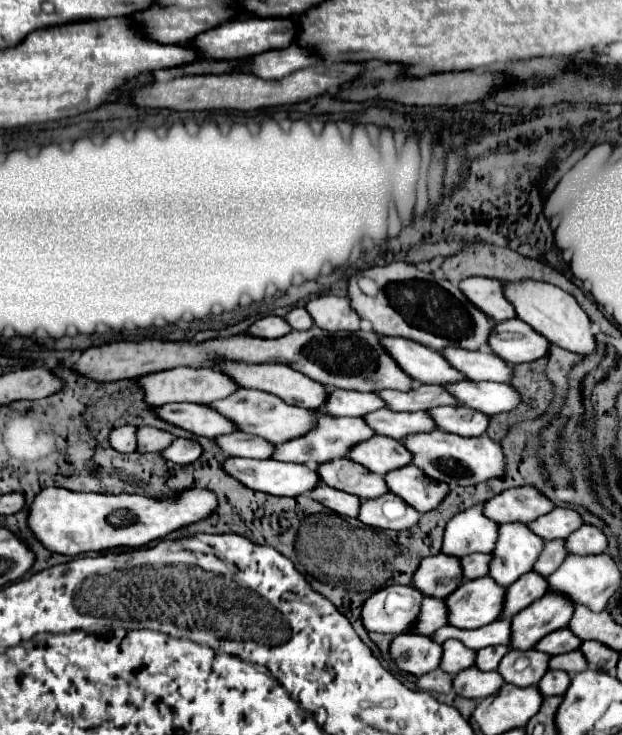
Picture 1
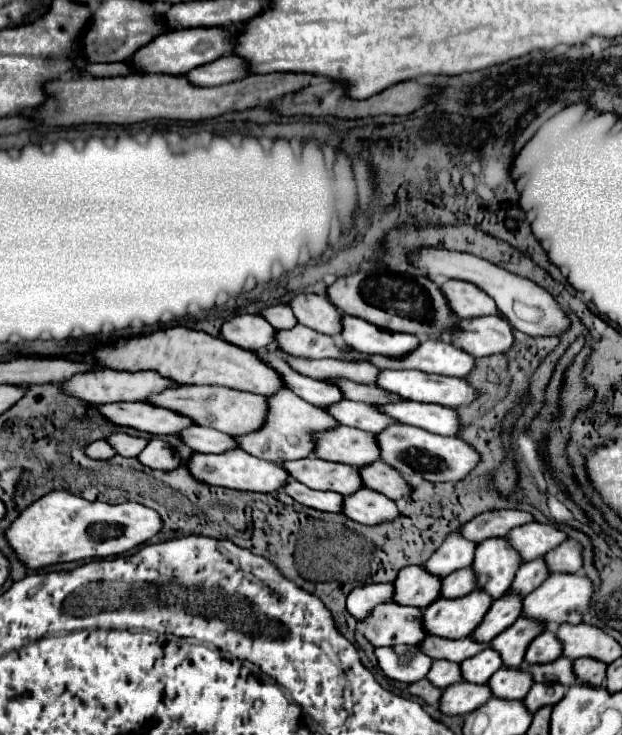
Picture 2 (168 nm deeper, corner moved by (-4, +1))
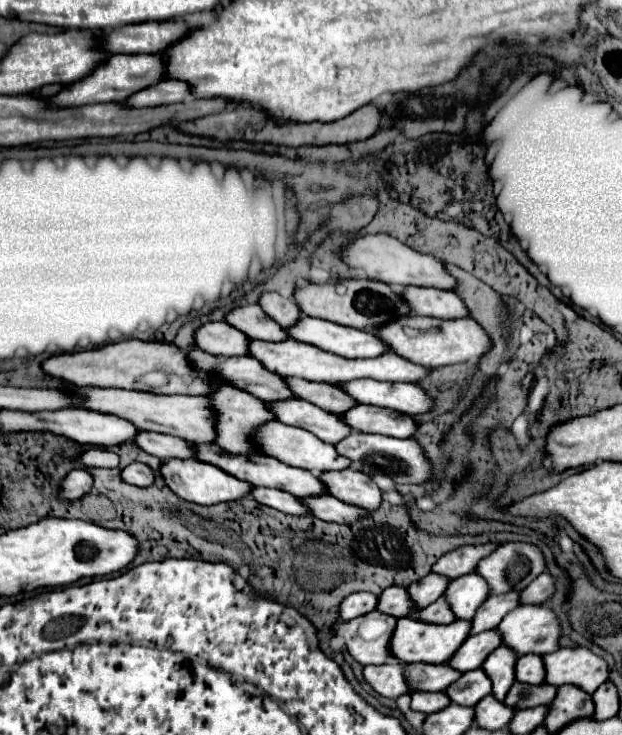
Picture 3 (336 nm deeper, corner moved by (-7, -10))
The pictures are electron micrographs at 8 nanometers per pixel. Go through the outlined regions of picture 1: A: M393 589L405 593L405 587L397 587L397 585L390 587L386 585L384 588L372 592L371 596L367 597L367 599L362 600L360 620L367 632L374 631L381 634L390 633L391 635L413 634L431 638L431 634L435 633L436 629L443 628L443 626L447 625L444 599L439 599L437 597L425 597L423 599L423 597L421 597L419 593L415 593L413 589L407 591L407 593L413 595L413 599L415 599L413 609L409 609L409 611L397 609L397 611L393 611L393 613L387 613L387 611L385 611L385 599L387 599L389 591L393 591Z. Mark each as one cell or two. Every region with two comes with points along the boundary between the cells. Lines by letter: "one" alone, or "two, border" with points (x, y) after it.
A: two, border (422, 598), (414, 620), (404, 633)

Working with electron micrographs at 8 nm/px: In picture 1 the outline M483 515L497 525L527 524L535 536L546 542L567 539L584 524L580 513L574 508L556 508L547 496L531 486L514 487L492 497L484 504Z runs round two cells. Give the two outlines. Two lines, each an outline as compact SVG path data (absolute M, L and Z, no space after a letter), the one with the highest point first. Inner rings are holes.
M531 486L514 487L487 501L483 515L497 525L527 524L551 512L554 504Z
M556 508L527 523L527 527L542 541L564 540L583 526L580 513L574 508Z

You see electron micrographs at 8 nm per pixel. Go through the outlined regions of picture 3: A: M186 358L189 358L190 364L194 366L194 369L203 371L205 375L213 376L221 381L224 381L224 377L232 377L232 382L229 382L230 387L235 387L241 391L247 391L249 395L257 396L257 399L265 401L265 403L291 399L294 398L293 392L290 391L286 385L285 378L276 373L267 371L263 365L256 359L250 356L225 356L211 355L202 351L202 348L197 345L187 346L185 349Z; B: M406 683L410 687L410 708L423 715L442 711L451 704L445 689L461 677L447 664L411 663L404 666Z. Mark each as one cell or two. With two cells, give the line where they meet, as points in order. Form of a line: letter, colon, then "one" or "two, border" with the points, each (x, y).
A: one
B: two, border (444, 691), (414, 690), (411, 692)

